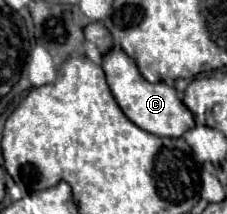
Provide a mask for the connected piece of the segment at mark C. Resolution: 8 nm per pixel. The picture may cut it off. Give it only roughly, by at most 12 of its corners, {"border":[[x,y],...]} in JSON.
{"border":[[120,47],[104,55],[110,91],[140,129],[178,139],[194,115],[148,83]]}

